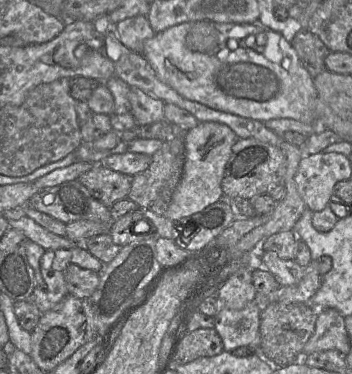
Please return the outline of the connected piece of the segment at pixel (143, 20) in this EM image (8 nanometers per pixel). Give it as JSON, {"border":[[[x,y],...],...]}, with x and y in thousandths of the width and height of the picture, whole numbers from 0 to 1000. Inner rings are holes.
{"border":[[[418,43],[358,48],[318,67],[315,75],[358,128],[392,144],[403,144],[412,112],[443,91]]]}

